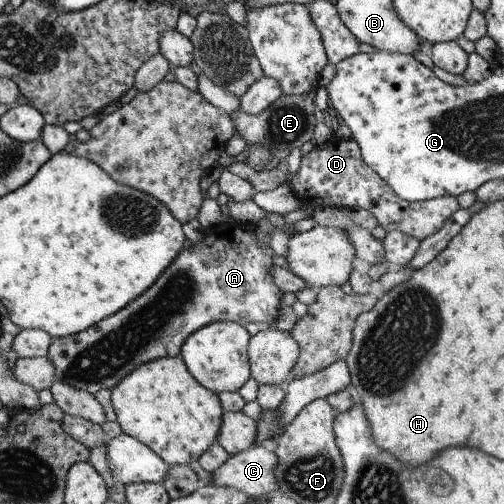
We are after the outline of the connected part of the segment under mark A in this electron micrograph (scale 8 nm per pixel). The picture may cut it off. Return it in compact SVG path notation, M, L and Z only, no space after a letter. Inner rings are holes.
M270 213L259 224L243 224L230 220L204 228L203 240L189 248L182 248L177 258L161 272L159 278L122 310L78 334L52 340L47 358L53 364L55 380L93 396L100 389L113 389L137 366L149 360L178 356L185 338L201 326L207 326L209 322L231 321L241 326L245 326L247 322L257 322L264 328L273 327L281 296L285 292L281 292L273 284L269 274L271 266L275 266L271 261L275 254L273 249L269 248L269 236L277 228L288 236L296 232L293 231L292 224L283 222L283 218L285 215Z

